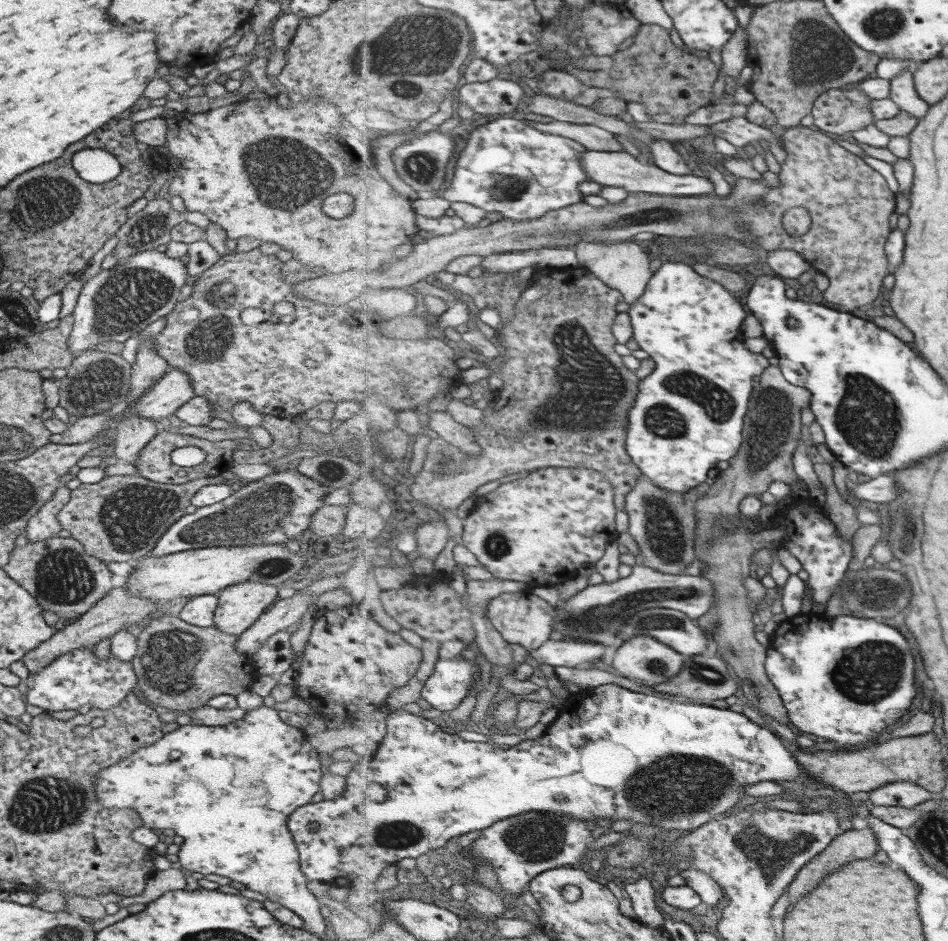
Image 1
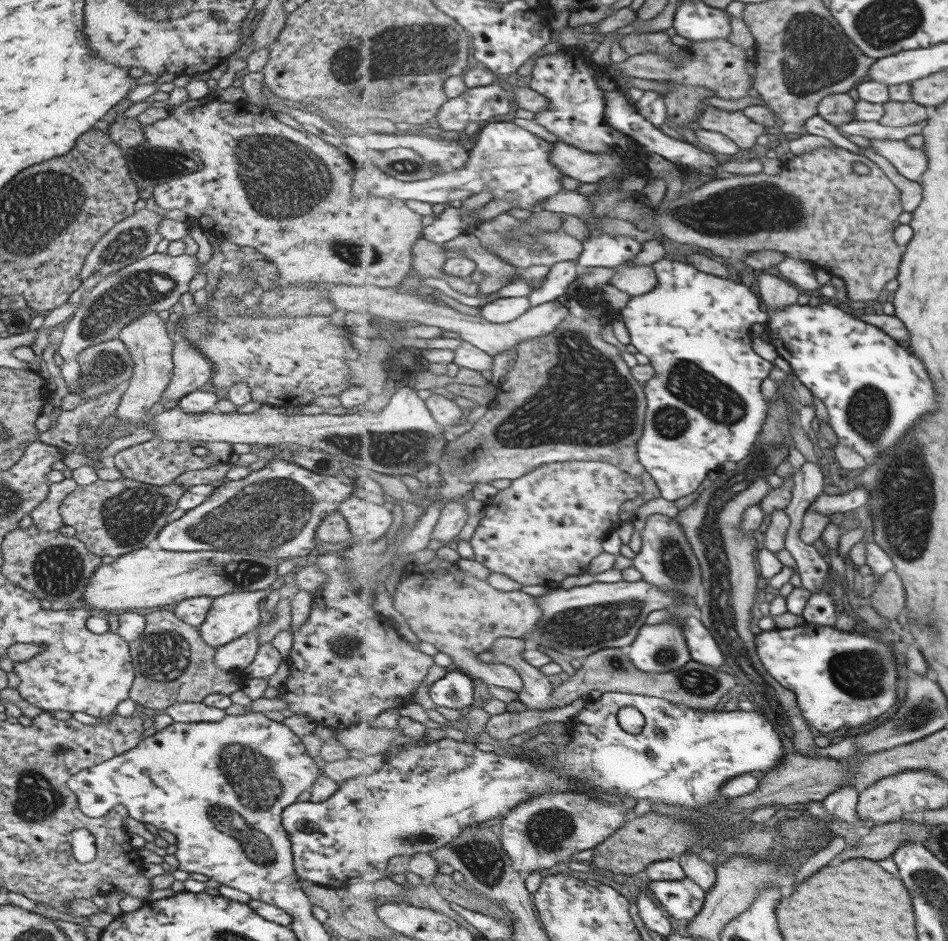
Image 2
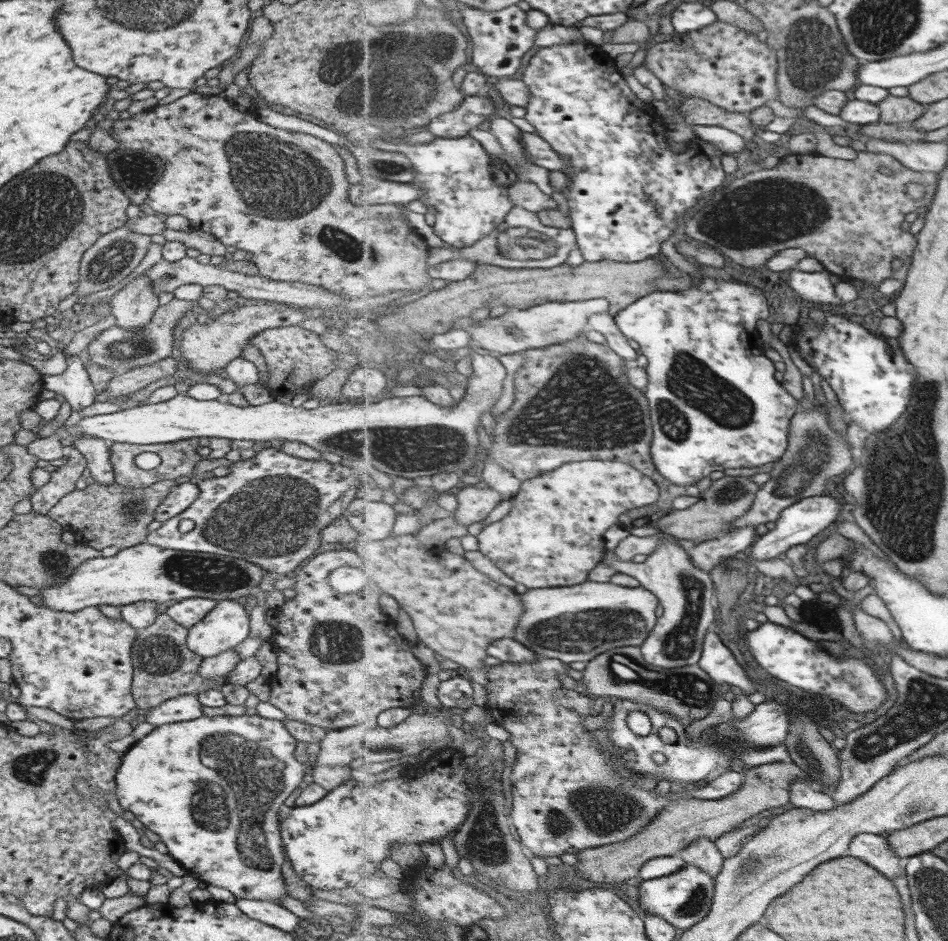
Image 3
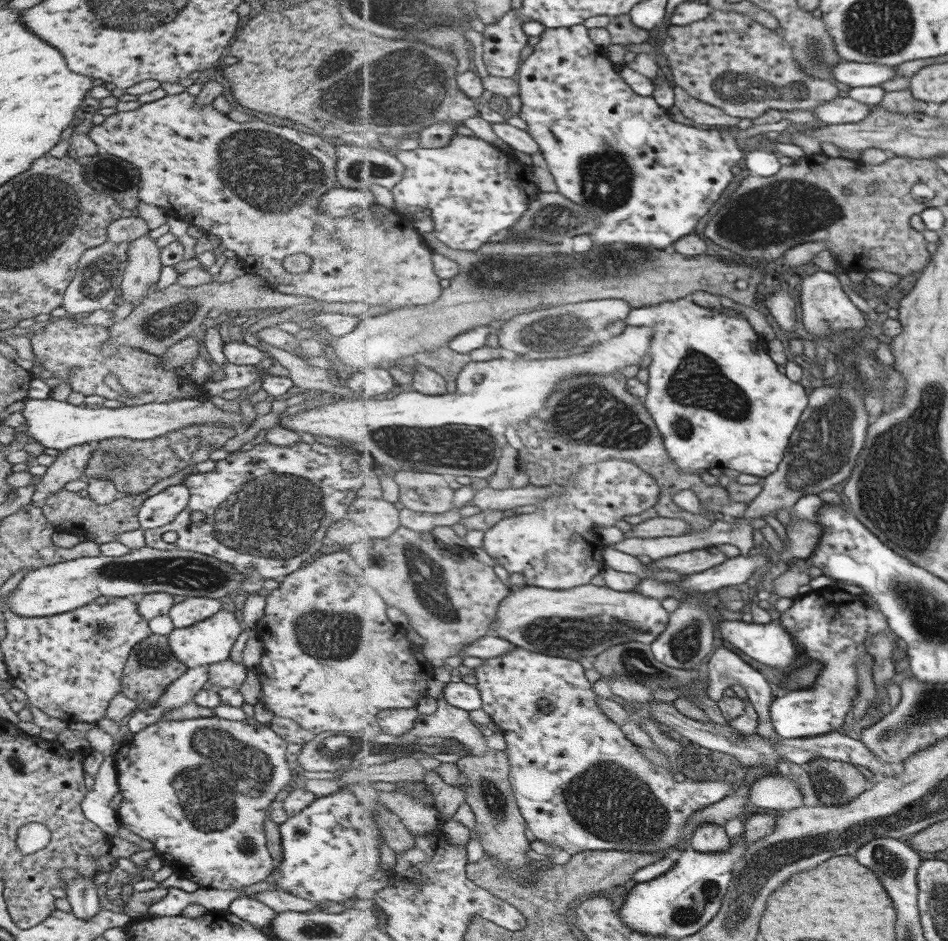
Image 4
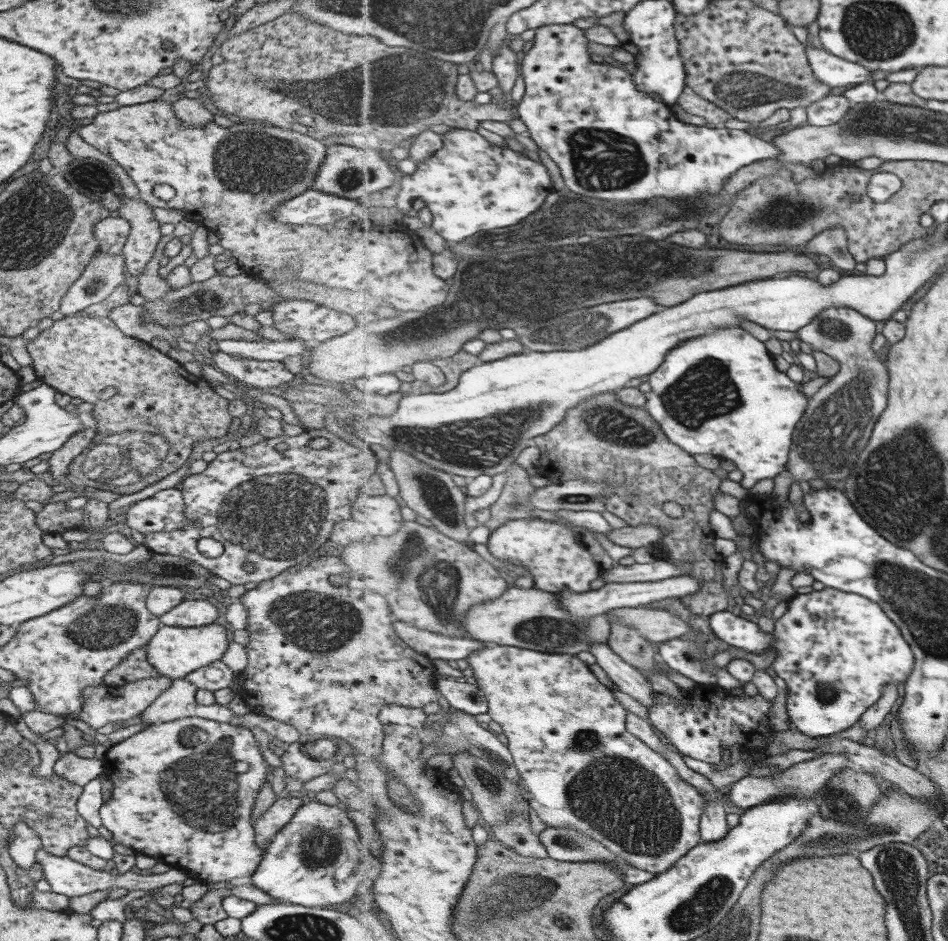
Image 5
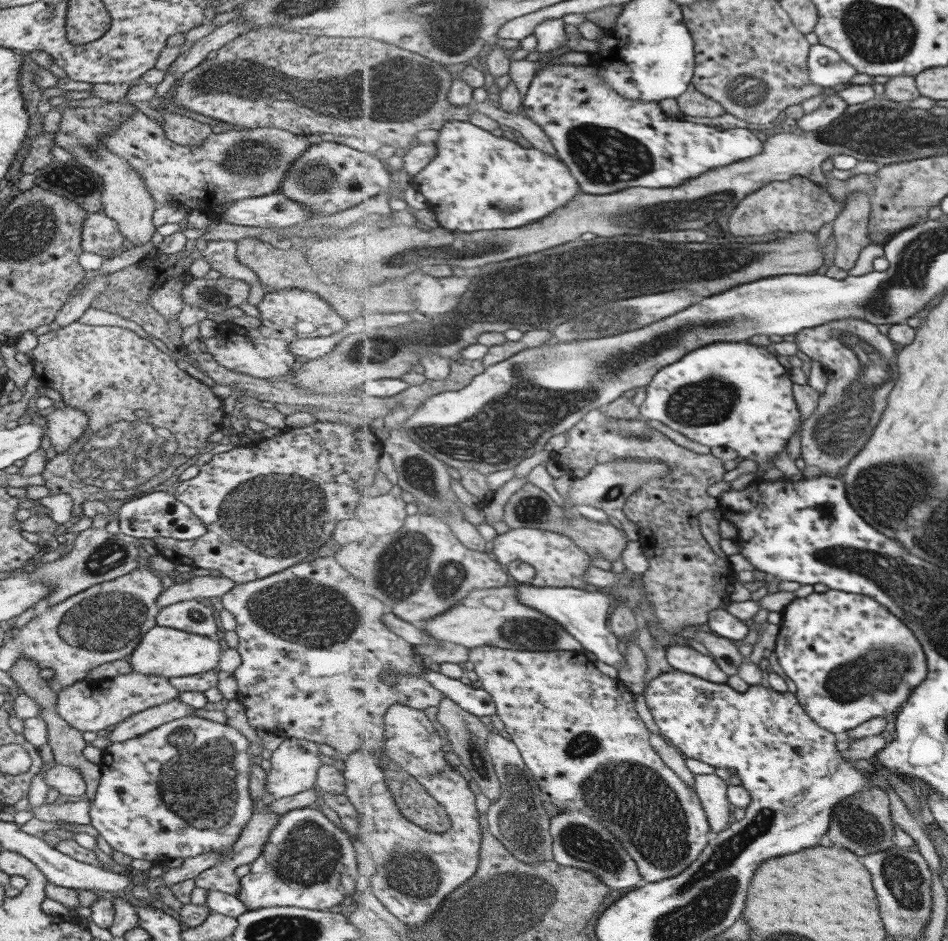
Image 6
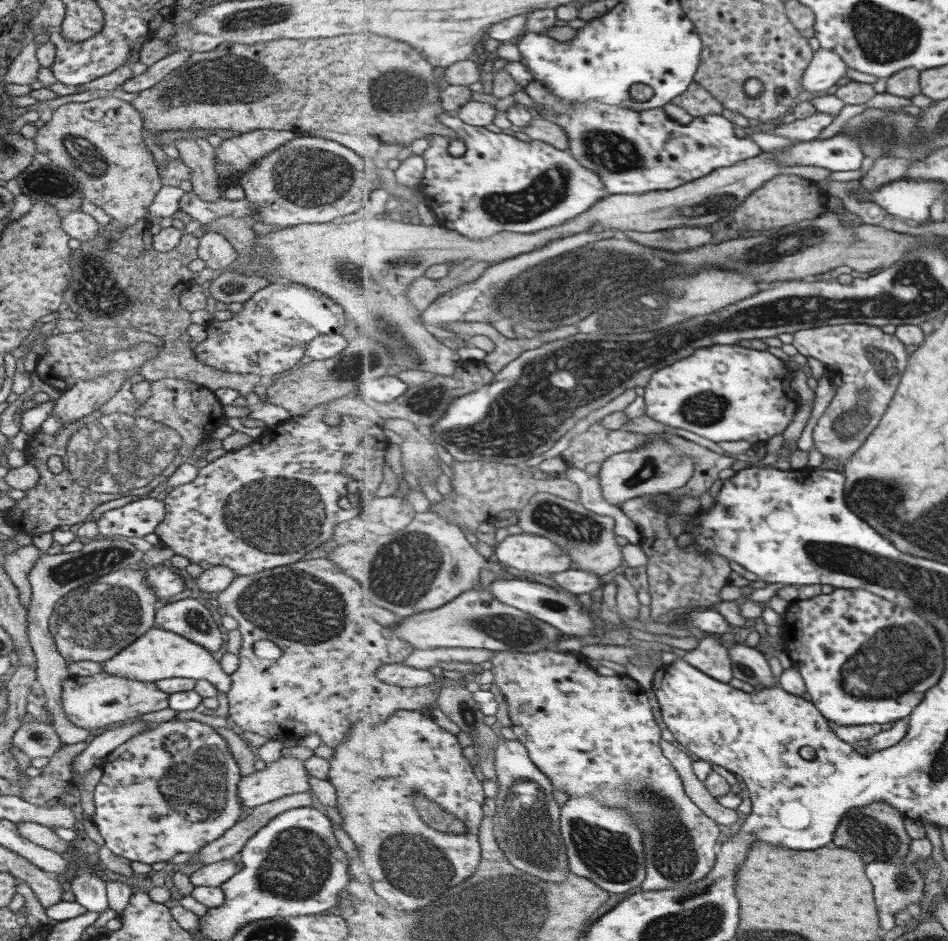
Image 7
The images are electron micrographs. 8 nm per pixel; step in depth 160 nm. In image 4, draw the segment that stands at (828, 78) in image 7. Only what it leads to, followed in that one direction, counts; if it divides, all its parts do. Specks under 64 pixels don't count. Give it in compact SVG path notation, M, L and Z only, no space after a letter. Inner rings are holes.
M844 61L835 66L834 76L850 87L882 86L887 80L902 77L896 73L896 66Z

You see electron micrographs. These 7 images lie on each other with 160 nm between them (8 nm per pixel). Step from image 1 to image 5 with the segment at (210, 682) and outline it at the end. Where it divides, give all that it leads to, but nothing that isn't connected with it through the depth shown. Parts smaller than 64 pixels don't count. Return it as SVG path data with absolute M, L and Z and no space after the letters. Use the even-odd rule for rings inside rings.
M146 646L134 650L121 664L118 664L118 667L112 668L109 674L104 676L104 684L122 688L128 682L162 676L148 664L147 655Z

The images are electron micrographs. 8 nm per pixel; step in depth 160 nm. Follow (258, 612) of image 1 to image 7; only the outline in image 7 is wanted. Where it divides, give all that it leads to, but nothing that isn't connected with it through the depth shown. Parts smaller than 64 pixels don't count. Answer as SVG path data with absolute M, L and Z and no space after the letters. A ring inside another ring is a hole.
M158 627L147 631L130 646L118 651L118 655L111 656L102 662L104 673L122 679L154 683L164 678L190 678L194 680L209 681L218 692L226 694L232 688L230 675L222 671L220 663L214 659L214 654L206 651L204 647L190 641L178 634L160 629Z

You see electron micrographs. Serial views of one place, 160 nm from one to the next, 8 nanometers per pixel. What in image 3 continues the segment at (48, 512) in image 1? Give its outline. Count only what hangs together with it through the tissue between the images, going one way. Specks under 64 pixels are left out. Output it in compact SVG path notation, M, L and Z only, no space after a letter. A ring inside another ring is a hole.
M68 447L67 457L66 464L51 472L49 482L36 488L30 495L35 513L46 515L63 496L75 489L76 482L86 470L87 460L78 449Z

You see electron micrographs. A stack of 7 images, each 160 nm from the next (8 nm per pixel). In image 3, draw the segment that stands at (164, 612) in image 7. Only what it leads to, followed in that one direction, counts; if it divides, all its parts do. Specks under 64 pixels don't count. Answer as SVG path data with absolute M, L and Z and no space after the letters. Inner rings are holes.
M190 598L177 601L166 610L166 615L174 620L174 623L190 629L194 624L198 624L215 608L218 602L208 598Z

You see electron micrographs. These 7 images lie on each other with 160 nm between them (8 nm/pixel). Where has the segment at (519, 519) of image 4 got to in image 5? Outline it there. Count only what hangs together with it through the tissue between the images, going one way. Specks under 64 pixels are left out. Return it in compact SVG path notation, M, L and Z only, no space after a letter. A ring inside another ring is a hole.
M540 518L512 520L492 533L488 547L499 560L520 560L534 577L534 586L548 592L561 593L567 588L588 592L594 580L601 578L604 572L594 554L570 526L556 521Z

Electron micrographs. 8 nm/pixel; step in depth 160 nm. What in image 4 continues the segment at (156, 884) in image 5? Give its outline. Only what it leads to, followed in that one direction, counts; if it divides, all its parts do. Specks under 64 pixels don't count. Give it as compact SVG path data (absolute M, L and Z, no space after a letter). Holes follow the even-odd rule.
M75 868L62 869L59 877L64 883L66 896L72 907L72 915L81 919L89 919L91 916L97 915L100 907L95 878L92 880L84 878L85 876Z

